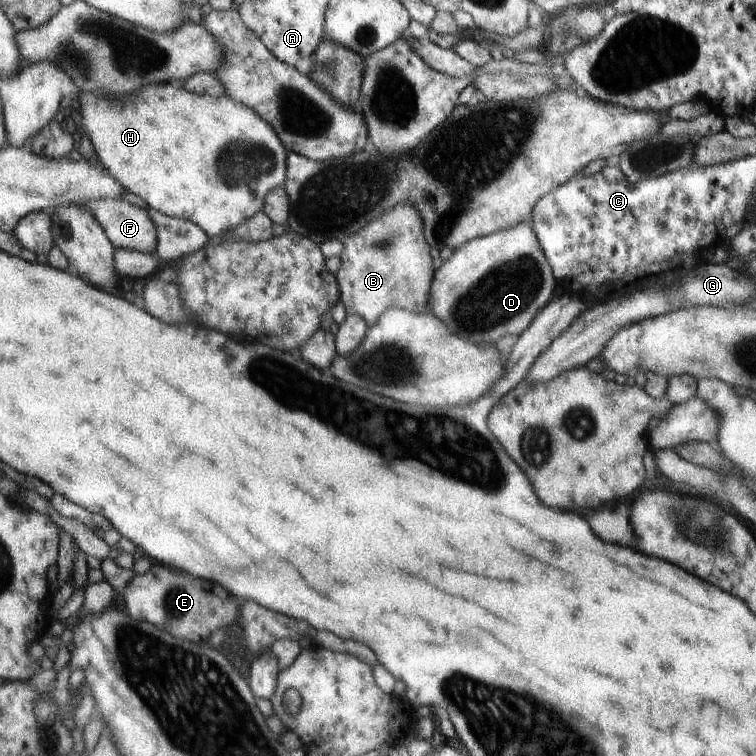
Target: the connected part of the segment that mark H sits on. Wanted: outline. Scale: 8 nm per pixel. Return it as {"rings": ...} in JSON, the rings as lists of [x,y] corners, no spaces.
{"rings":[[[159,83],[144,86],[142,90],[126,94],[126,96],[112,94],[108,98],[102,98],[102,96],[94,96],[94,94],[90,94],[88,91],[82,91],[78,96],[80,99],[80,110],[75,111],[75,116],[79,124],[79,134],[87,133],[98,156],[98,161],[112,174],[112,177],[116,178],[130,193],[140,196],[148,204],[149,208],[170,217],[187,219],[194,222],[194,224],[204,230],[204,233],[210,239],[219,237],[227,229],[232,230],[236,226],[240,226],[242,222],[246,222],[246,220],[258,214],[258,212],[262,212],[266,194],[270,190],[283,188],[284,182],[286,182],[287,151],[284,144],[280,142],[280,138],[276,136],[274,126],[270,126],[266,120],[262,120],[262,116],[258,116],[250,106],[244,106],[240,102],[235,102],[232,98],[227,96],[214,98],[214,96],[210,95],[190,93],[176,83]]]}

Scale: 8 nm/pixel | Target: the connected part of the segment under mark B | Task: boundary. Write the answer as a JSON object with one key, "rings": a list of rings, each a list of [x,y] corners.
{"rings":[[[396,204],[396,208],[380,214],[378,220],[372,220],[355,234],[347,235],[342,244],[342,265],[335,276],[339,287],[339,300],[345,307],[346,315],[360,316],[372,328],[388,309],[400,308],[419,314],[428,311],[430,286],[434,282],[435,269],[430,255],[430,244],[424,237],[424,222],[412,204]]]}

